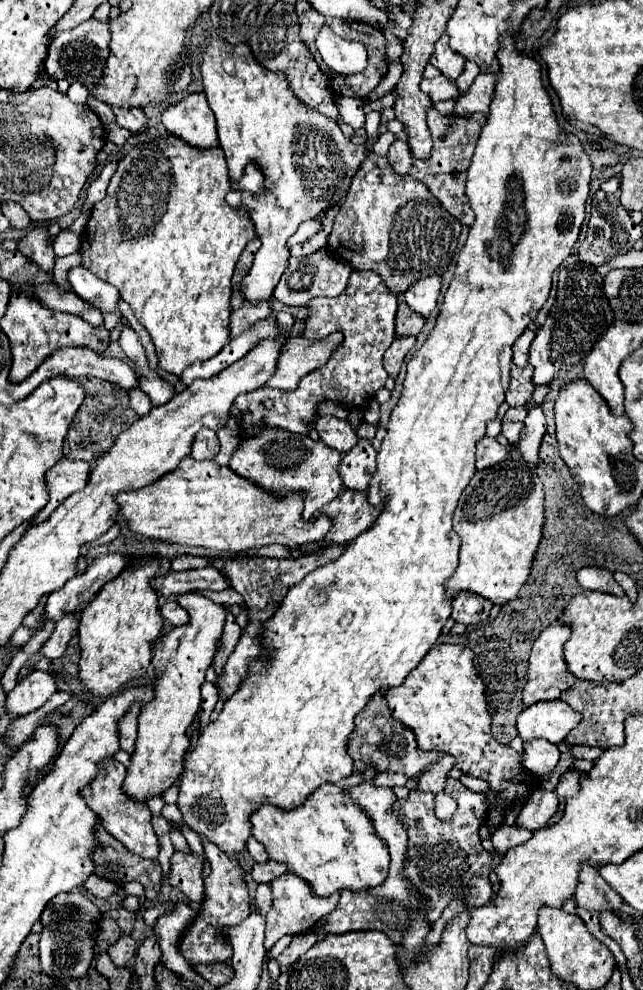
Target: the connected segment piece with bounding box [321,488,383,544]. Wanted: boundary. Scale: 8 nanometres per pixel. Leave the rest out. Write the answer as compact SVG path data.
M345 488L341 496L337 496L333 502L327 504L327 508L321 510L333 520L333 528L327 534L327 540L323 540L323 544L351 542L359 532L367 530L375 522L381 510L381 504L369 504L367 492L355 492Z

